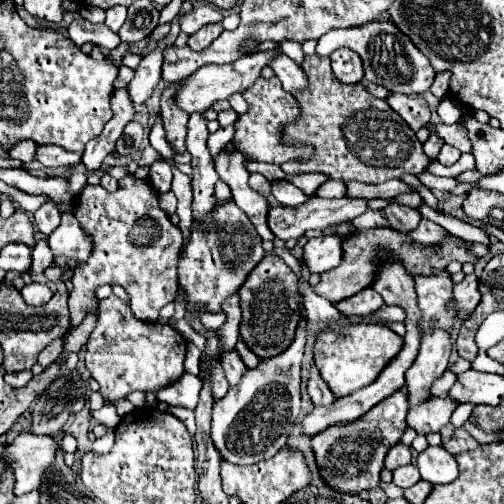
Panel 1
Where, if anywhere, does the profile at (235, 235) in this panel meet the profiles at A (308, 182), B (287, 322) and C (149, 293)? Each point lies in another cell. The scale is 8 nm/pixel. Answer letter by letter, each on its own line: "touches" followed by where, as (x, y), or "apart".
A: apart
B: touches (250, 271)
C: touches (177, 266)

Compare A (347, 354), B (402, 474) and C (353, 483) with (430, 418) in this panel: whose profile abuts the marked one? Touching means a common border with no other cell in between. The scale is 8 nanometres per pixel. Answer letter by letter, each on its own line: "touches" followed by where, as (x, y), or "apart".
A: apart
B: apart
C: touches (406, 415)

